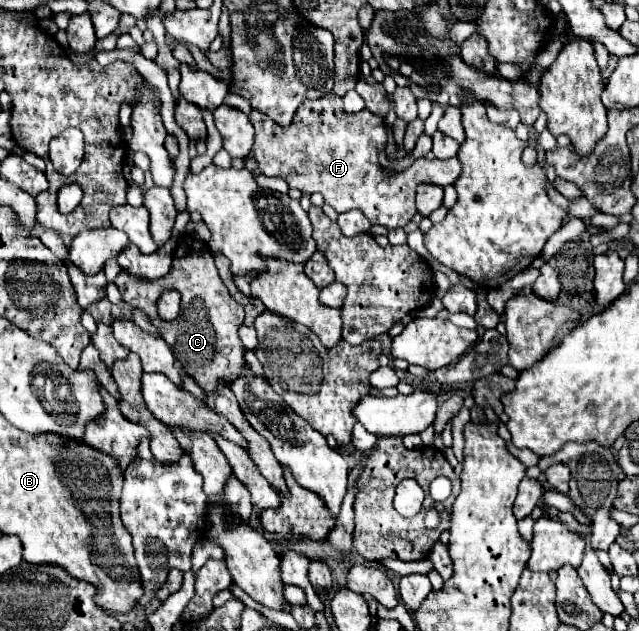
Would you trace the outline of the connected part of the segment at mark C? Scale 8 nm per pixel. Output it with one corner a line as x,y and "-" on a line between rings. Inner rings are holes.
185,235
173,257
171,271
165,277
145,279
121,269
121,273
115,279
115,285
119,287
123,299
131,307
143,309
149,315
149,319
161,329
165,343
171,347
175,359
181,363
185,373
189,373
199,387
213,389
213,385
217,385
219,379
233,381
233,377
241,375
239,367
245,363
245,359
243,343
237,335
237,329
239,325
243,325
245,313
243,307
229,295
229,291
221,283
217,267
213,265
213,257
205,247
207,243
-
167,289
181,291
181,313
175,321
159,319
155,309
155,301

